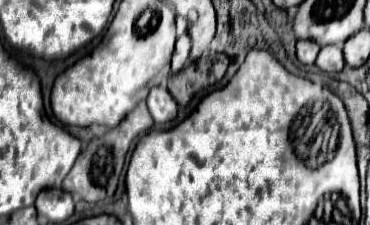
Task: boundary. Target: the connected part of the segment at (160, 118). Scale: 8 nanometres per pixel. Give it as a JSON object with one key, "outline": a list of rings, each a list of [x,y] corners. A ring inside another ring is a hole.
{"outline":[[[153,86],[149,90],[147,106],[149,106],[149,112],[151,112],[155,124],[167,124],[167,122],[175,120],[175,116],[177,116],[177,102],[169,94],[169,90],[163,86]]]}

